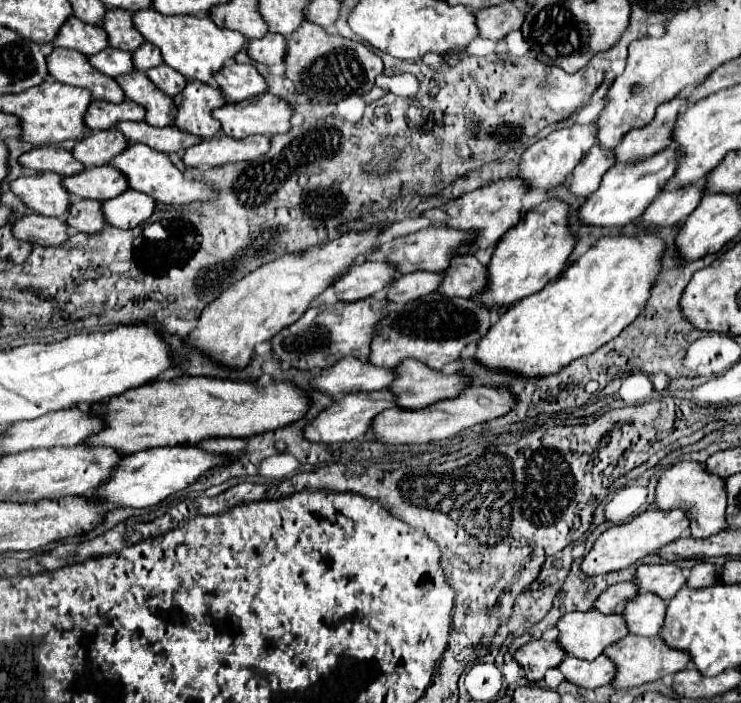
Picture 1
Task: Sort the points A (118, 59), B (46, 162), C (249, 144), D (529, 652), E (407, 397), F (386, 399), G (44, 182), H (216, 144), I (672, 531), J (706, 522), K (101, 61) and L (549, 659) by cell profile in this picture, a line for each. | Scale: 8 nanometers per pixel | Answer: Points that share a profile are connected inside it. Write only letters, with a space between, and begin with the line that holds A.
A K
B
C H
D L
E
F
G
I
J

